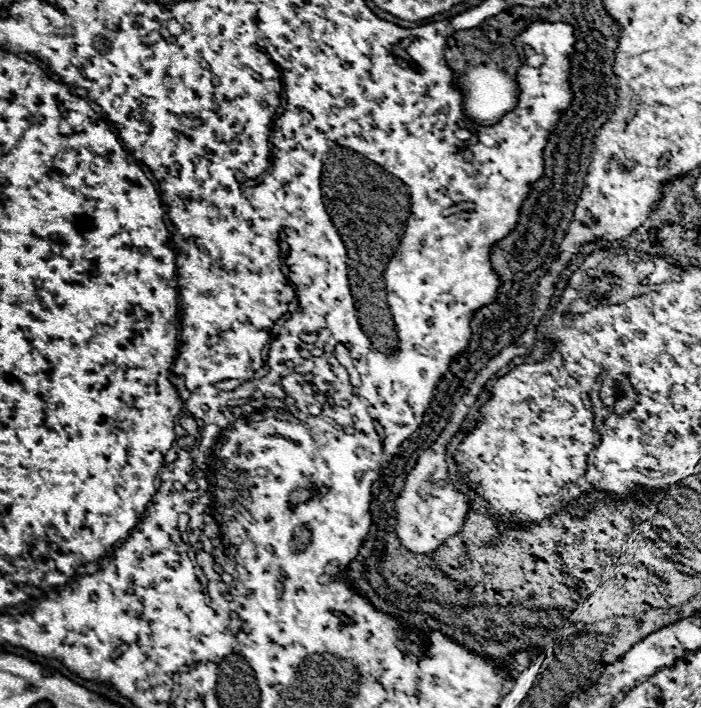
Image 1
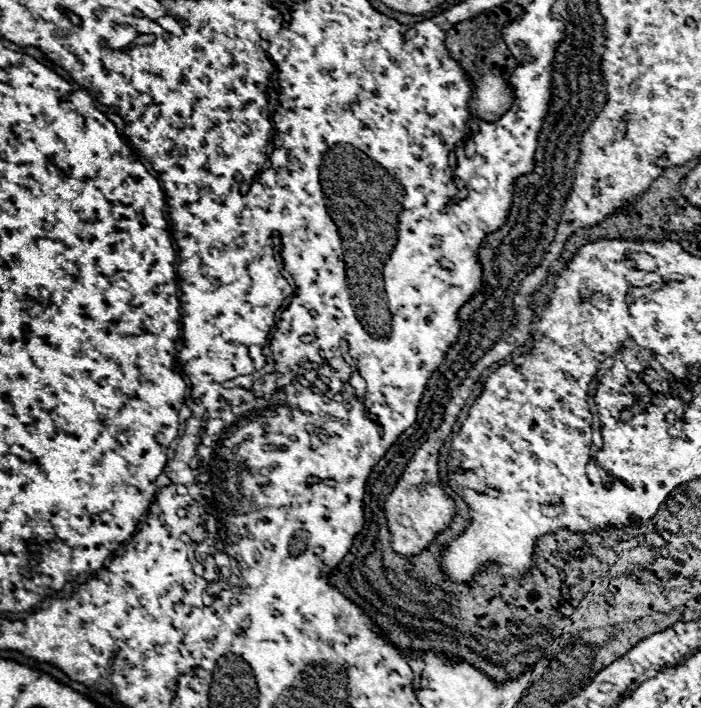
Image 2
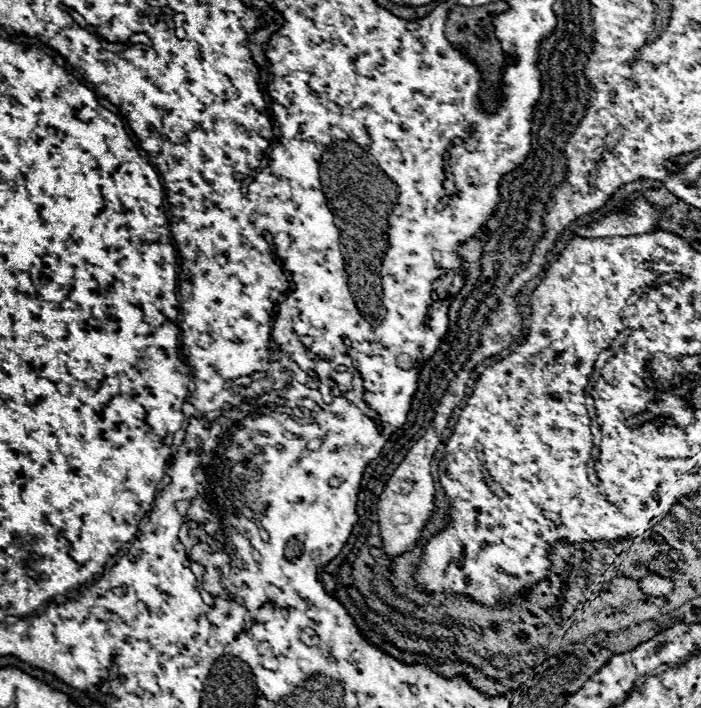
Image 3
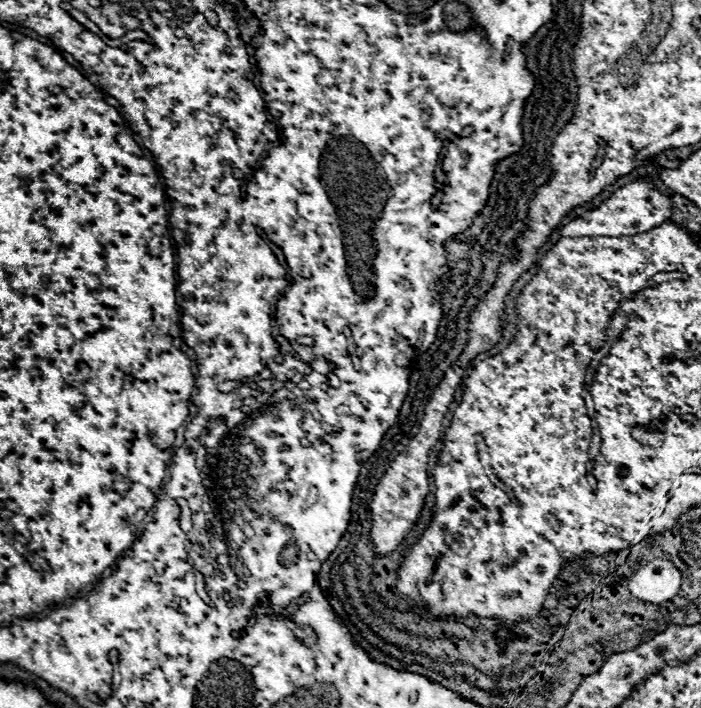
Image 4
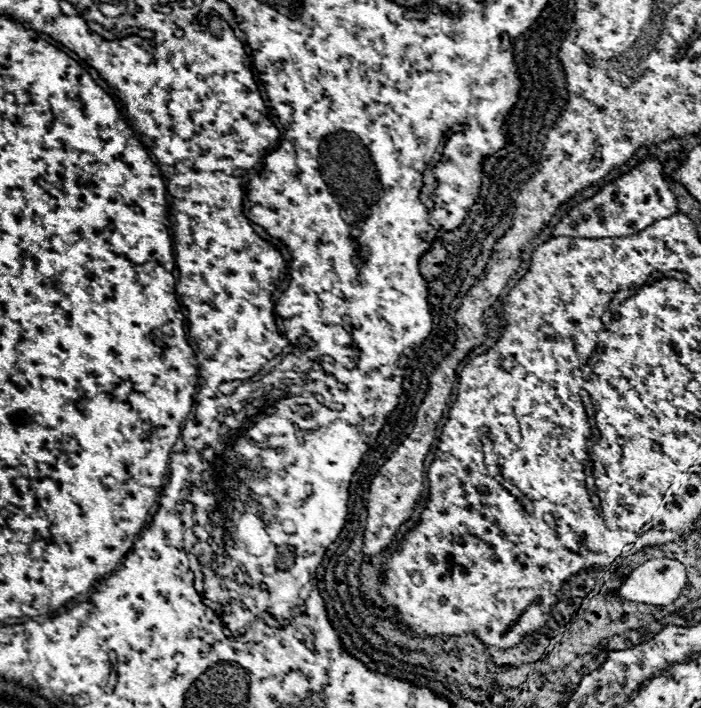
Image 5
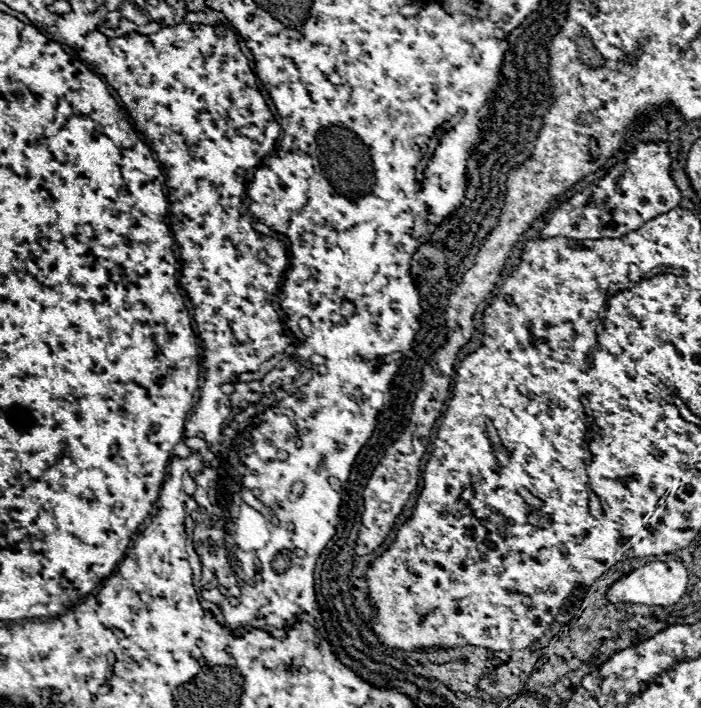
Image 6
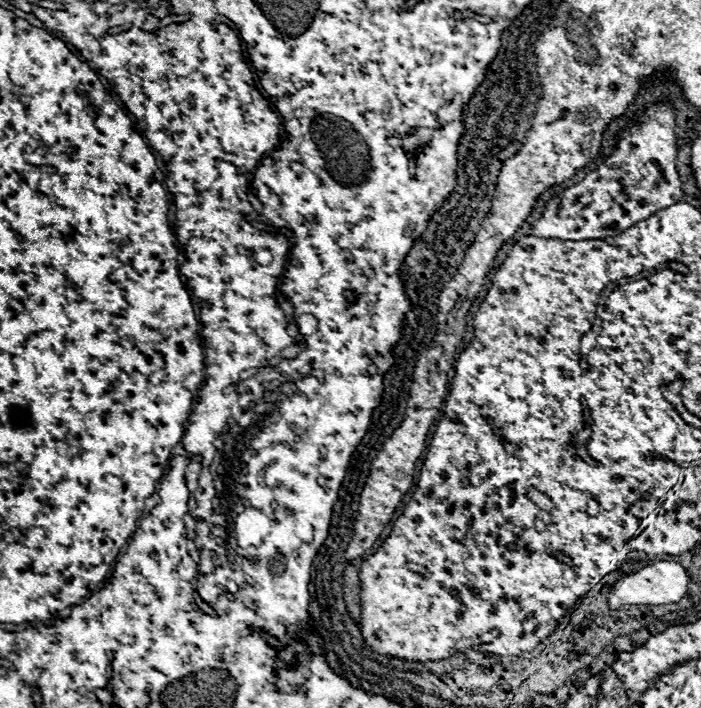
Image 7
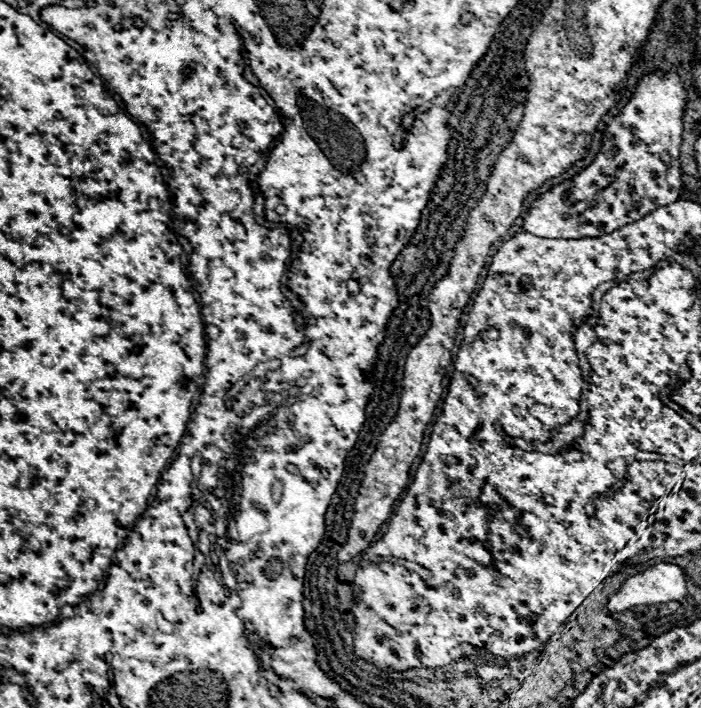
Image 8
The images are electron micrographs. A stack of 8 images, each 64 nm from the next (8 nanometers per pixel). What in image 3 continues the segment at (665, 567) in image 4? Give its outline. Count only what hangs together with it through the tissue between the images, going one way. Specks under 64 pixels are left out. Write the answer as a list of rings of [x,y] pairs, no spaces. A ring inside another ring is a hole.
[[[646,572],[646,576],[638,580],[638,590],[646,596],[666,598],[668,594],[672,594],[674,582],[668,576],[662,576],[658,572]]]

